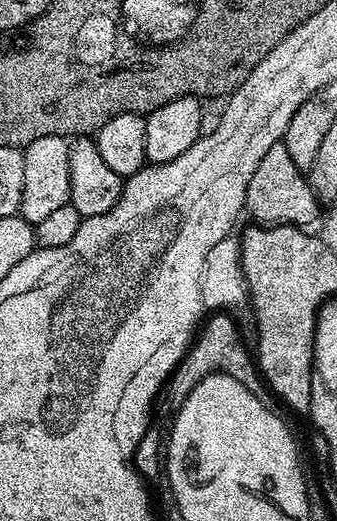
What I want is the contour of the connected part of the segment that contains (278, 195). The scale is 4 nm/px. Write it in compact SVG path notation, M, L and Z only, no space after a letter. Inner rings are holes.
M282 141L273 144L273 148L265 152L261 164L257 164L257 172L253 172L253 180L249 180L245 210L259 224L290 224L300 228L310 227L310 222L320 217L321 203L315 197L315 189L308 182L306 173L293 164Z

